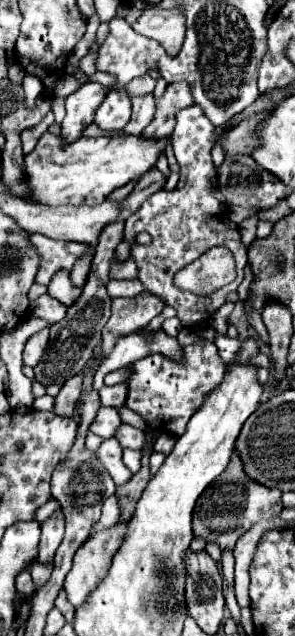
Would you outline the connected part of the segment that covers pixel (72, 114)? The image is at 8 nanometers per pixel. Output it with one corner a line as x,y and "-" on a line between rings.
87,82
77,92
67,96
67,116
61,122
61,138
65,142
75,142
81,138
83,128
93,122
93,110
101,106
109,88
101,86
99,82

